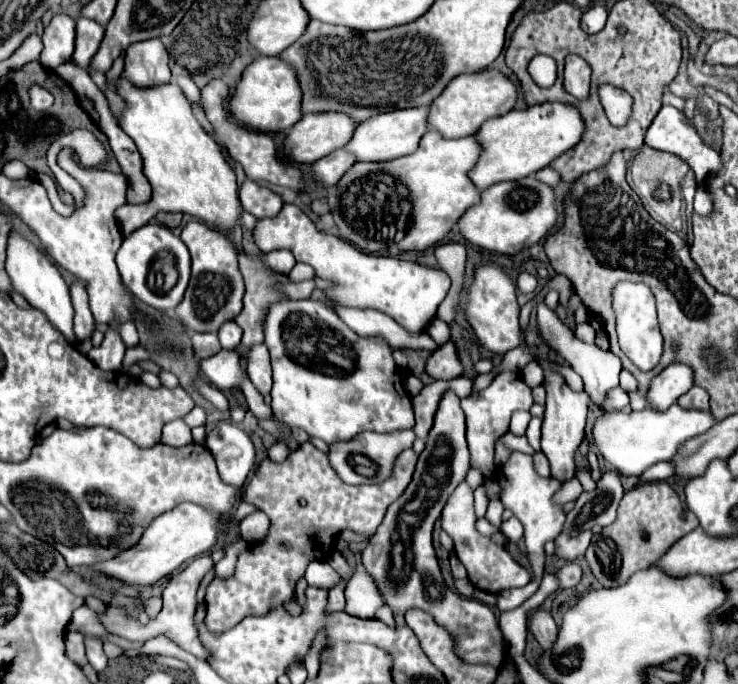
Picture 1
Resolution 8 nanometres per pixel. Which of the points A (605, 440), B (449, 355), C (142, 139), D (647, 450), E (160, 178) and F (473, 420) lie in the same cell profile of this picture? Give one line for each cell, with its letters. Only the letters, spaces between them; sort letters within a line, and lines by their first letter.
A D
B
C E
F

